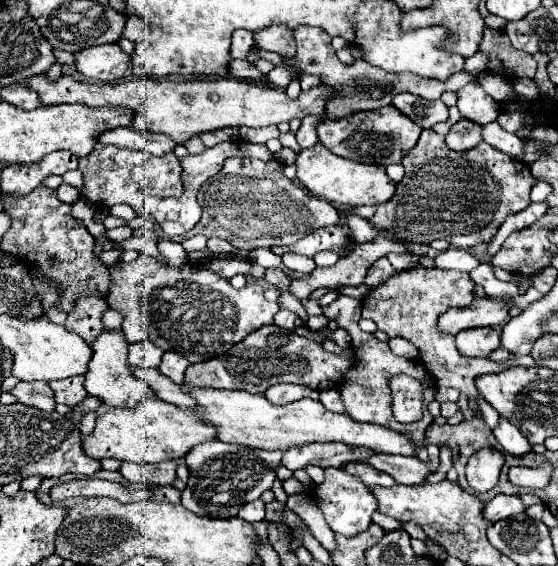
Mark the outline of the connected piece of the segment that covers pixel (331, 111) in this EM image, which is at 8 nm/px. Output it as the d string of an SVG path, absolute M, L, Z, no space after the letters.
M307 25L295 27L295 41L297 41L295 59L299 61L299 69L303 73L317 75L321 79L321 83L331 89L331 99L327 101L327 107L325 107L327 119L343 119L343 117L351 117L359 111L387 107L387 105L391 105L391 99L401 91L413 91L427 99L439 99L443 91L457 92L477 78L476 75L461 71L452 75L448 81L441 82L429 79L429 77L421 77L421 75L411 75L411 73L399 73L399 75L387 73L383 69L369 65L367 61L347 65L337 59L335 51L331 47L331 37L319 27L307 27Z

